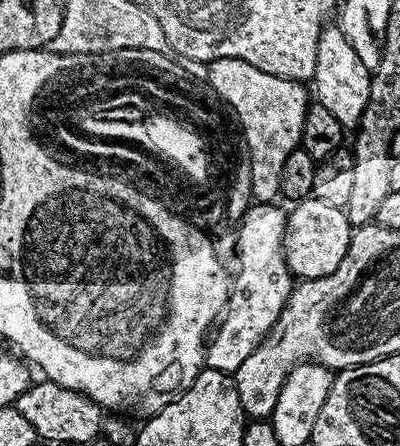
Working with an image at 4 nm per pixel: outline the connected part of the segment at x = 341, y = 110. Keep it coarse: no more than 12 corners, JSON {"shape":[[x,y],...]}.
{"shape":[[339,26],[320,33],[315,98],[360,126],[372,71]]}

